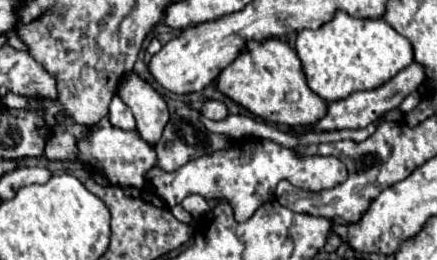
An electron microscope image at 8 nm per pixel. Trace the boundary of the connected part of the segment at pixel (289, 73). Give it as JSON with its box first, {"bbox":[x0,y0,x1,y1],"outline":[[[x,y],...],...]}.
{"bbox":[216,37,326,127],"outline":[[[270,37],[262,43],[246,41],[246,47],[240,51],[240,55],[220,71],[216,87],[252,115],[278,125],[306,127],[326,113],[326,101],[322,101],[306,85],[296,51],[286,41],[276,37]]]}

